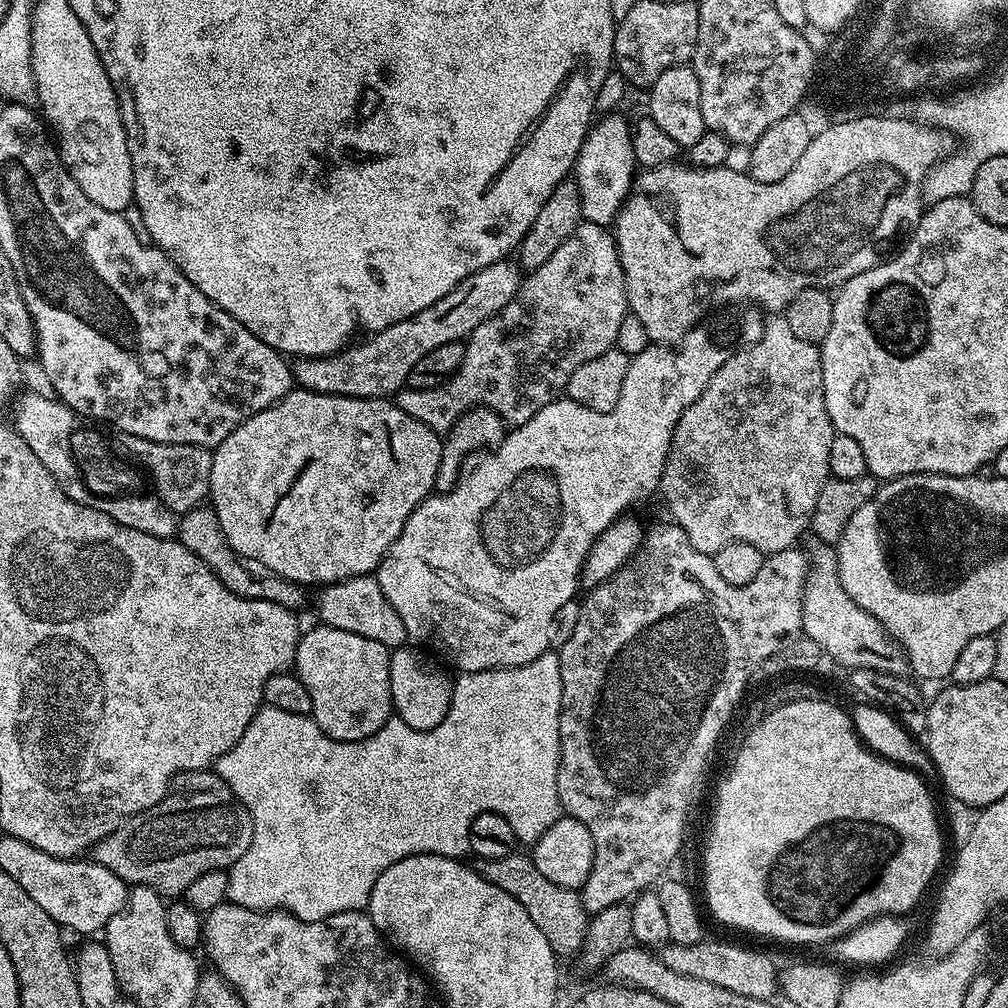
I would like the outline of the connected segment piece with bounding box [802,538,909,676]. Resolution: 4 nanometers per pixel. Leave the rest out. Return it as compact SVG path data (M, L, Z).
M815 538L809 541L806 551L810 567L802 598L803 635L813 639L825 655L845 669L865 668L882 670L895 676L905 675L909 671L908 659L900 645L889 636L876 618L862 610L842 588L835 547Z

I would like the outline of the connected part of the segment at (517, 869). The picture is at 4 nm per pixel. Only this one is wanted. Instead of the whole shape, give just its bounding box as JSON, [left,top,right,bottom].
[478,851,589,957]

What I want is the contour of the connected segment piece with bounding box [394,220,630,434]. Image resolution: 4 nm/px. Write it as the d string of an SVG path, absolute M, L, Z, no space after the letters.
M584 220L576 227L575 234L566 238L566 242L562 242L542 266L531 269L523 277L513 300L506 302L498 314L473 330L464 344L462 366L458 366L446 383L426 390L405 386L396 393L394 403L410 414L414 422L422 422L422 426L437 434L448 433L454 422L471 408L485 406L498 413L505 425L525 424L542 410L542 406L557 400L567 389L570 374L574 374L578 366L616 347L622 318L629 314L626 278L622 274L616 237L605 225Z

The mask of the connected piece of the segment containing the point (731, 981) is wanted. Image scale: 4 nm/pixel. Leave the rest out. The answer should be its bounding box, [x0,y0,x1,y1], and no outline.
[658,938,778,1000]

